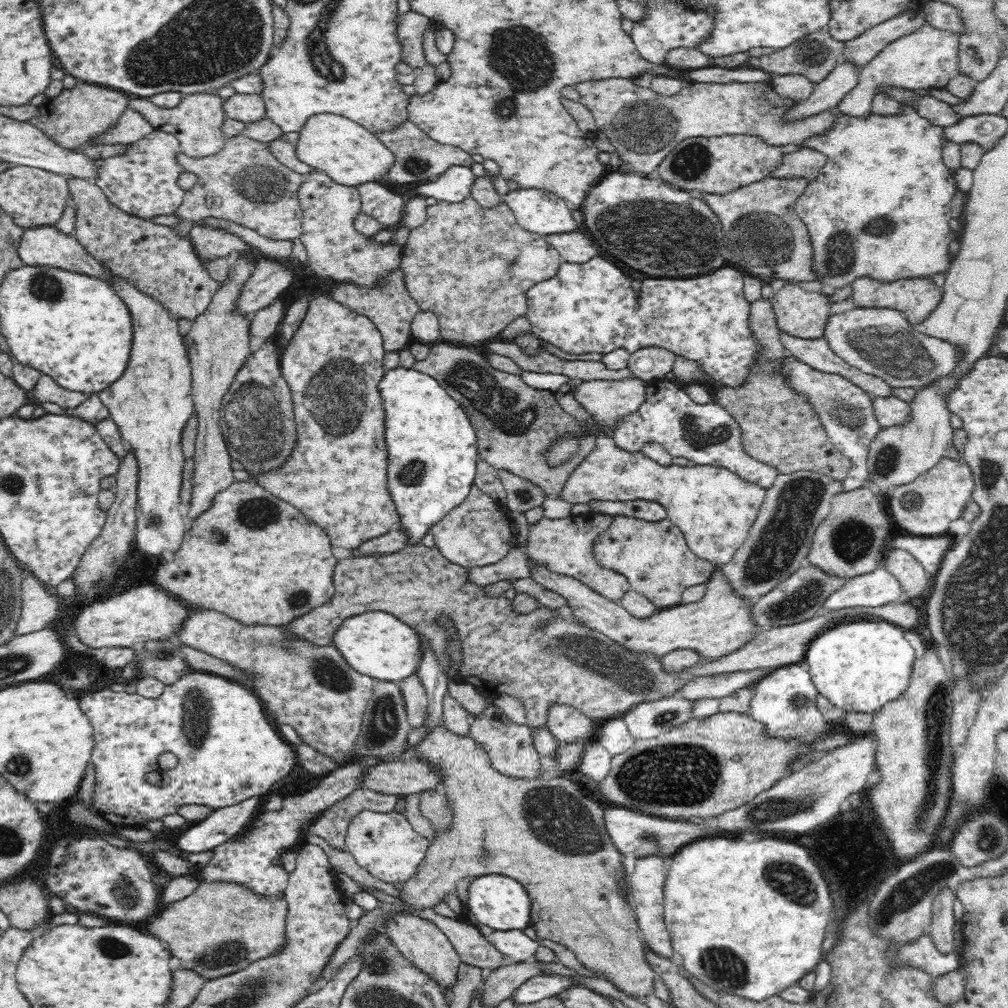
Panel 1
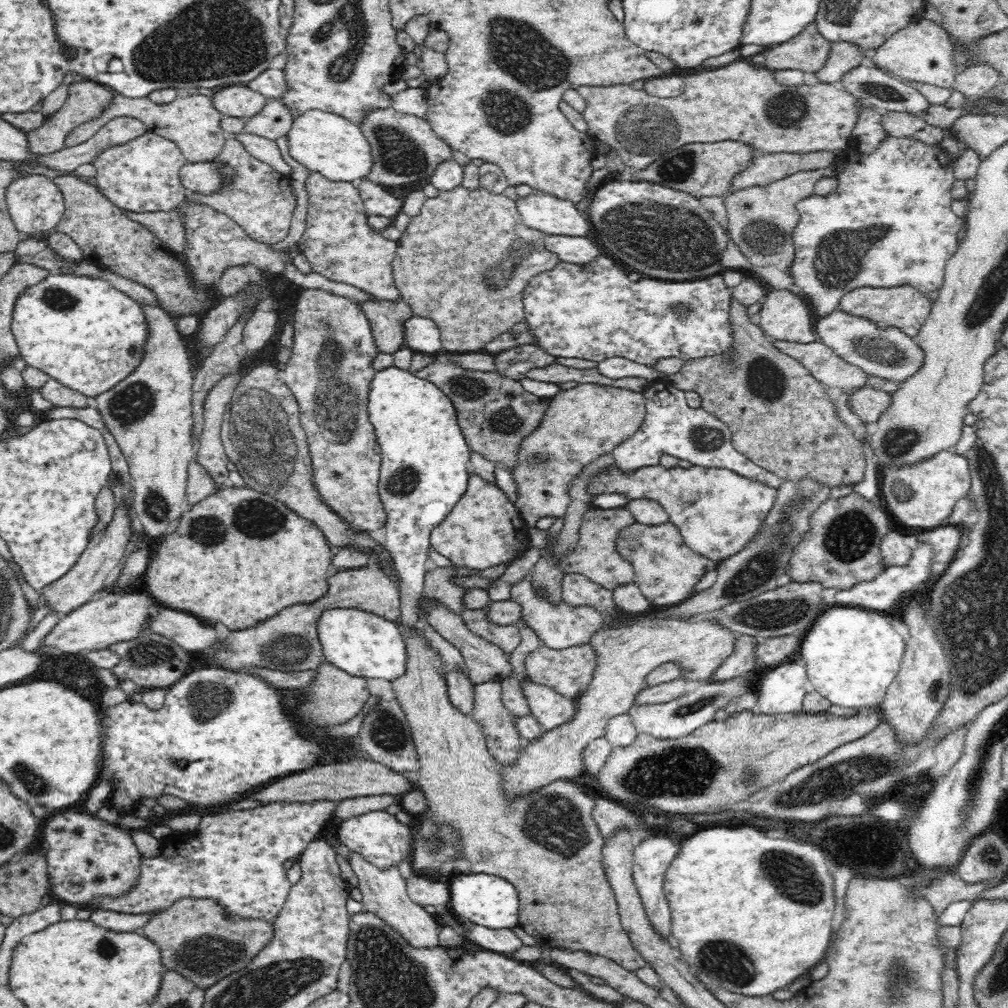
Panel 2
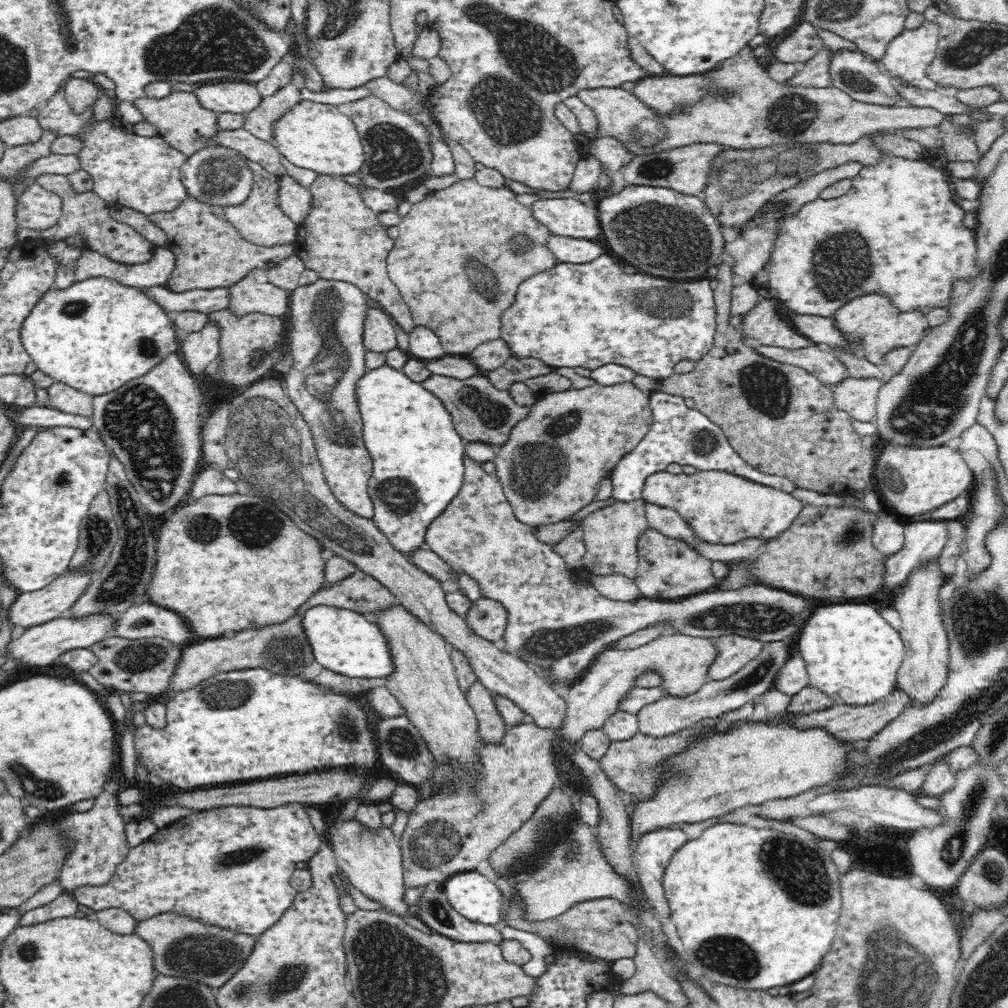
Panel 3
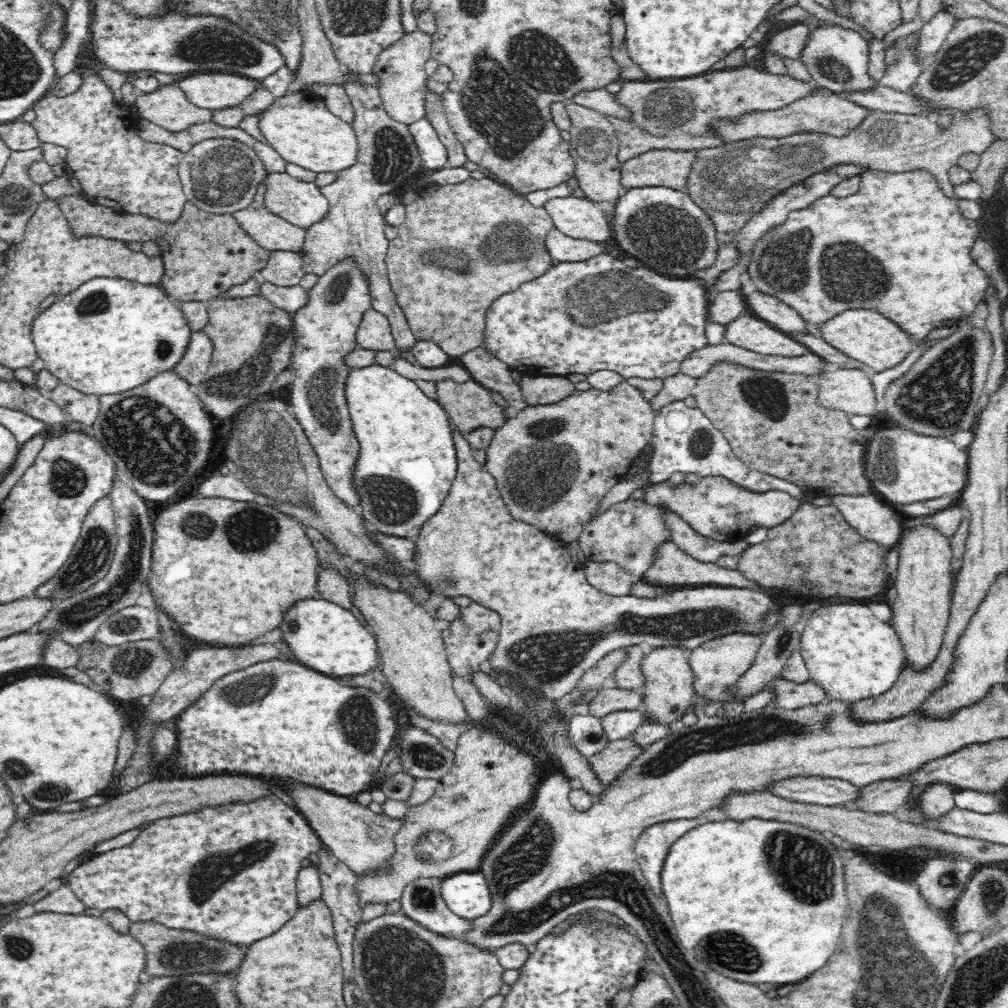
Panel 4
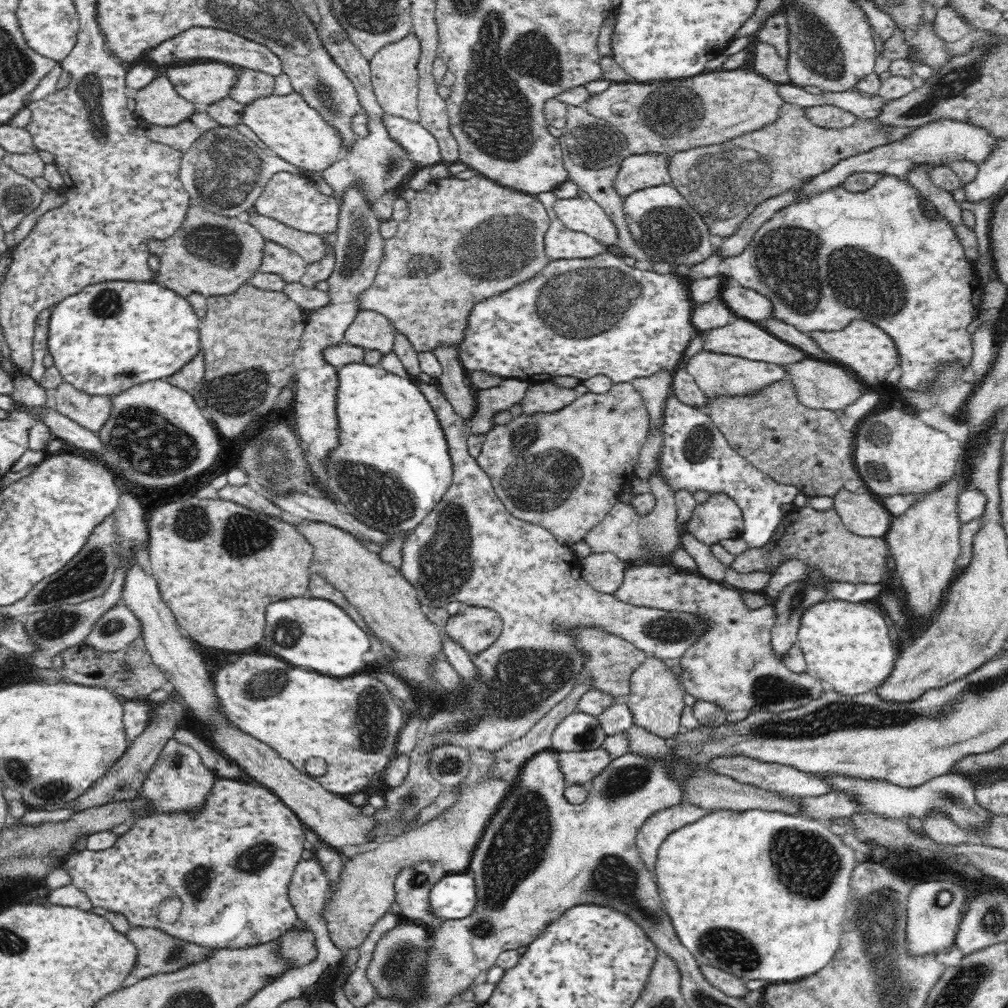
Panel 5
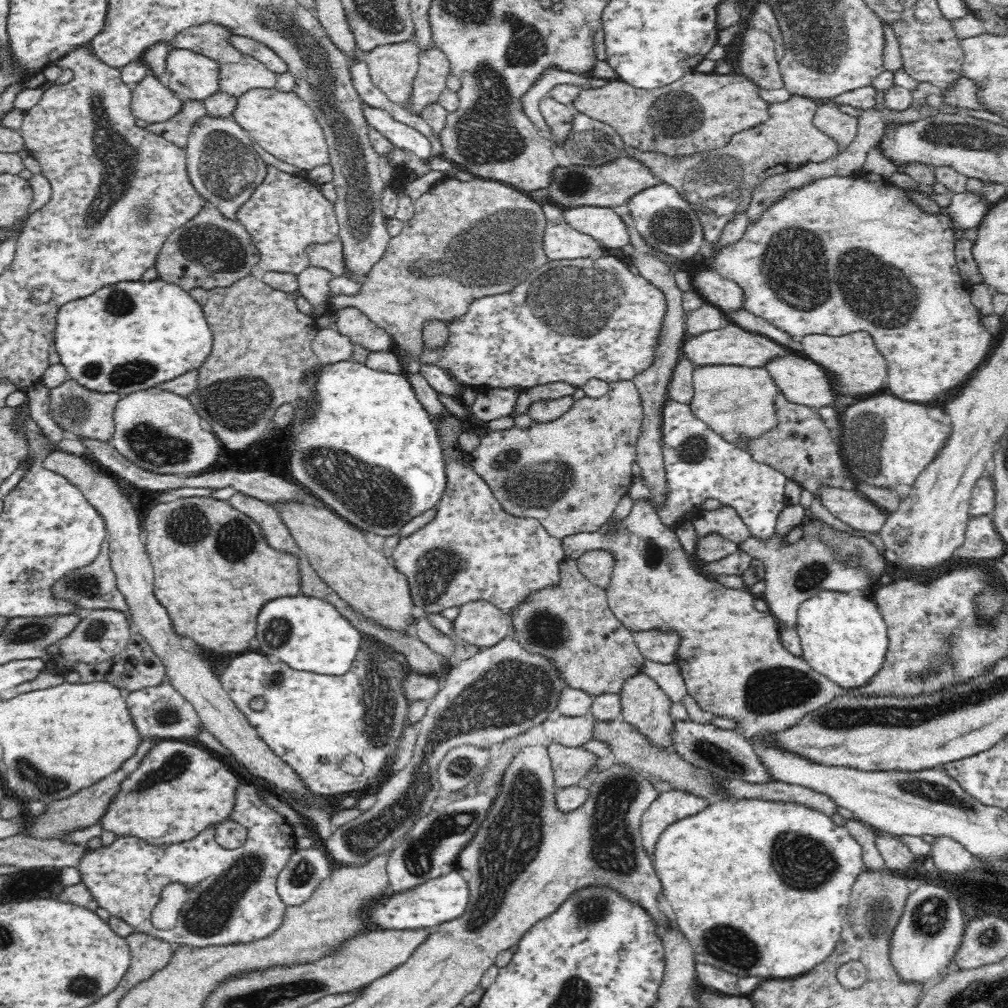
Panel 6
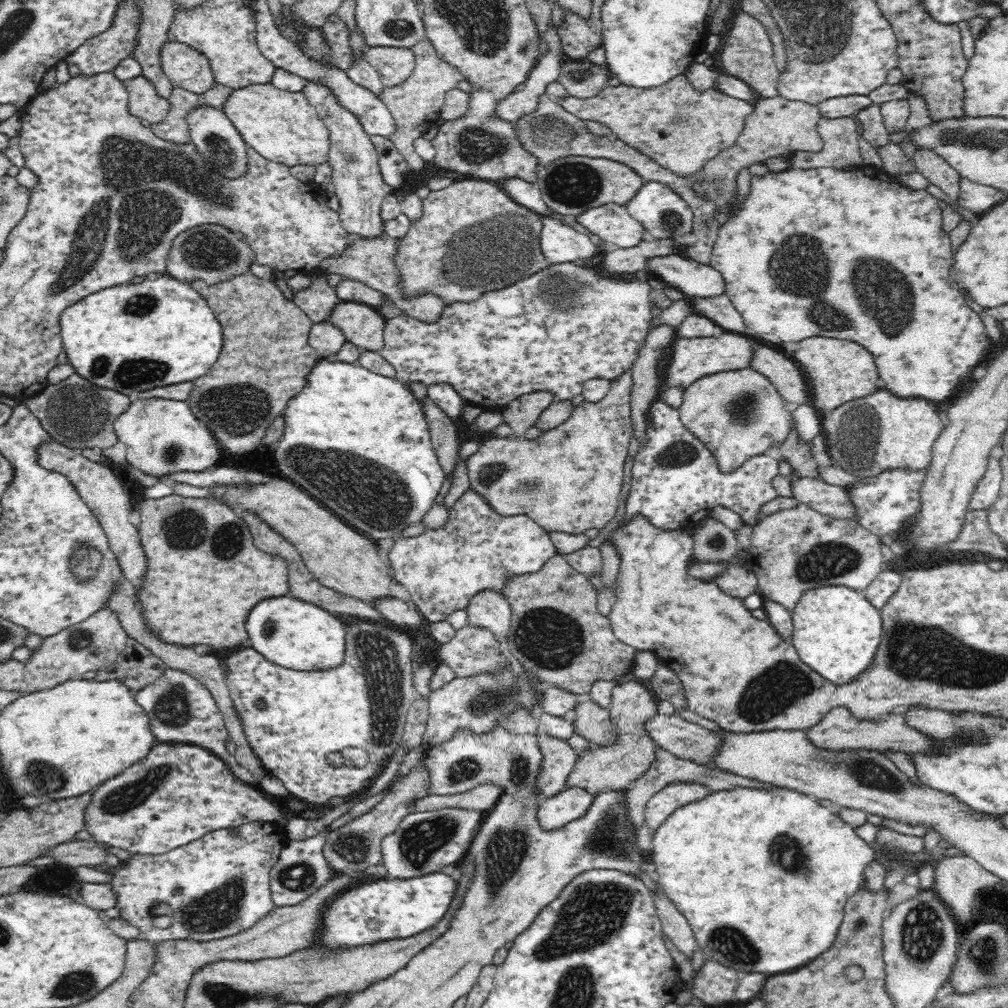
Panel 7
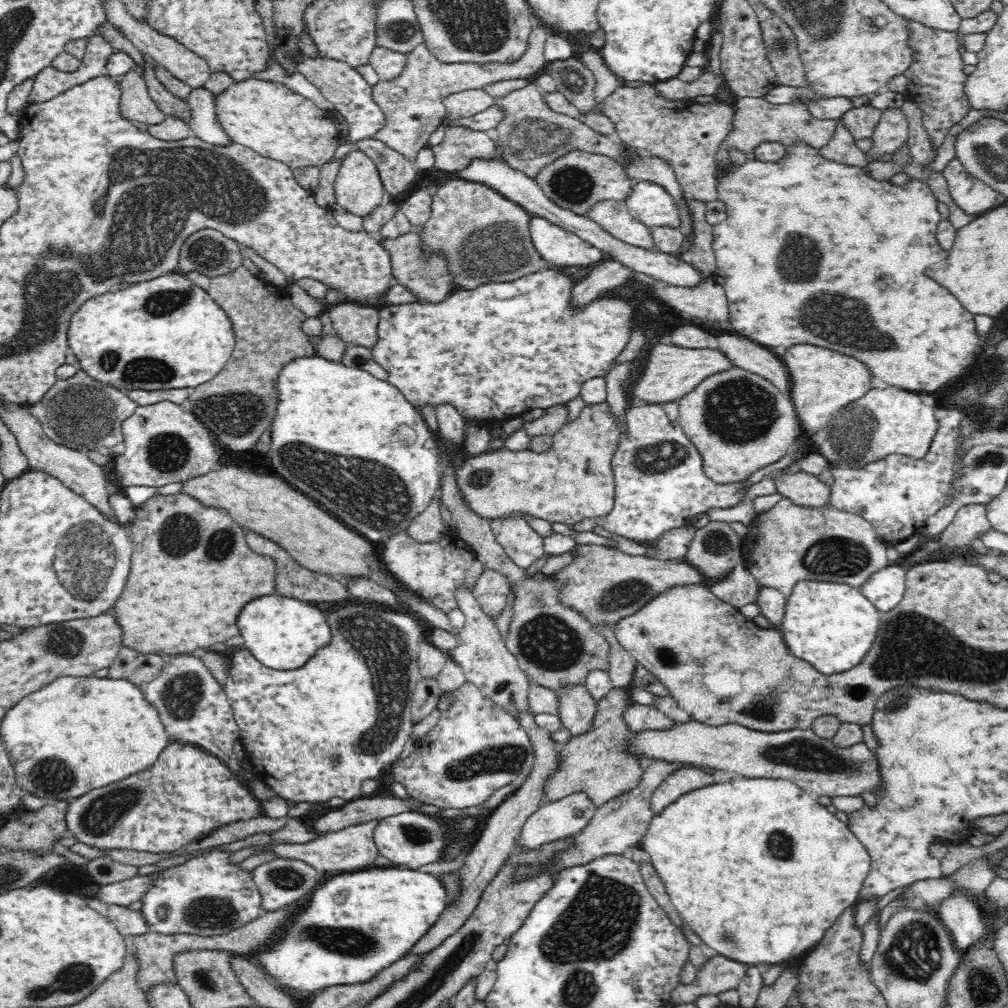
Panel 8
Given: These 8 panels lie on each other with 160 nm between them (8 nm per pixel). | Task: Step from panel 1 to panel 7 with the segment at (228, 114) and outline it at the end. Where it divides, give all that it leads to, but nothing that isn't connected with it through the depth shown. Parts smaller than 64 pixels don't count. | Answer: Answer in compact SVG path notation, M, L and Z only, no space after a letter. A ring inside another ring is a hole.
M166 40L159 52L163 72L173 86L201 96L216 84L206 56L191 46Z

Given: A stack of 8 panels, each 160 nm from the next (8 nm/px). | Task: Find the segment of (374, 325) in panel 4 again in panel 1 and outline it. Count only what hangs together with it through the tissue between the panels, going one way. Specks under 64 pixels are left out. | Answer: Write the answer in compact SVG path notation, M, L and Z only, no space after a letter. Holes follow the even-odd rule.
M400 268L392 271L385 278L383 287L364 287L354 283L337 283L331 292L331 297L344 306L367 316L382 335L383 347L386 352L399 351L407 348L412 342L411 324L418 314L419 308L416 301L410 297L406 285L402 282Z

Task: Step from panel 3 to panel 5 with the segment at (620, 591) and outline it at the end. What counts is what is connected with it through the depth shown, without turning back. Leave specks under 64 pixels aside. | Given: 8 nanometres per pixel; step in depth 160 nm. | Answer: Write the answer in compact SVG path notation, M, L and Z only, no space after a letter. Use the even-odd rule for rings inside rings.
M592 553L578 562L583 580L594 590L608 595L612 595L620 588L628 566L611 553Z

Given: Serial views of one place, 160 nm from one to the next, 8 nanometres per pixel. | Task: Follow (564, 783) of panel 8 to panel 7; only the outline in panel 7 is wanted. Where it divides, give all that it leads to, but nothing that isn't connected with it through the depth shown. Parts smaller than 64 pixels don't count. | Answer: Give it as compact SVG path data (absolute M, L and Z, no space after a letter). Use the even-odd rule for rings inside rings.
M631 681L616 684L607 708L610 722L614 725L614 740L610 744L591 745L578 753L578 760L566 780L566 788L580 787L594 796L608 791L628 790L632 782L638 780L650 768L659 748L644 728L644 720L657 714L657 701L653 691L639 683Z

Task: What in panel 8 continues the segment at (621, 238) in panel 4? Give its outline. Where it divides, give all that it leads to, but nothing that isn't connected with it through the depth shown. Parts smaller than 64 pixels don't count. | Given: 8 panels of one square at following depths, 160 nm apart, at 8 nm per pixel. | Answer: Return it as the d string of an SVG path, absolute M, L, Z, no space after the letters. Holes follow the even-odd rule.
M640 181L624 201L629 213L644 224L652 227L680 227L678 205L659 184Z

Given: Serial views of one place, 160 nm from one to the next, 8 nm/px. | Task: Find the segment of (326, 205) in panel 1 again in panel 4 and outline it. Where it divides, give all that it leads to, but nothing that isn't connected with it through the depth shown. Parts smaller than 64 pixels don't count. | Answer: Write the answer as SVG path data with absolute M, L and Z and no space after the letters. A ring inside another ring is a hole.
M345 68L345 90L352 103L355 116L353 130L357 138L356 161L346 170L335 173L335 180L321 189L321 194L329 201L329 211L326 218L319 223L313 224L307 228L304 244L302 245L301 255L303 260L303 269L305 273L316 274L321 277L327 270L330 270L334 264L353 256L357 260L359 267L367 276L370 285L371 308L376 309L386 316L391 324L391 334L394 337L394 352L402 358L407 352L412 352L417 343L408 326L408 321L404 317L402 309L398 307L394 293L390 289L390 281L387 278L385 256L389 241L384 237L384 226L386 226L385 215L380 212L377 201L387 193L395 198L402 199L406 192L412 190L414 184L425 176L429 171L433 174L435 170L421 168L420 153L416 148L416 143L410 135L408 125L400 124L388 116L382 107L382 100L376 87L359 80L362 74L354 73Z

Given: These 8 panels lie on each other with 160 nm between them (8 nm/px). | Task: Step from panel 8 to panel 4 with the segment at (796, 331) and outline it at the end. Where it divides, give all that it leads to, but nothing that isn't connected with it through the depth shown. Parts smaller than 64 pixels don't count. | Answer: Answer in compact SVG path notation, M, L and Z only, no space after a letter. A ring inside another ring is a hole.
M866 170L860 174L860 177L861 190L858 190L854 195L846 197L830 195L820 198L802 210L789 212L782 224L768 228L768 232L760 240L754 242L750 261L745 266L744 271L754 282L756 290L773 296L793 308L808 324L821 325L838 316L841 312L852 309L878 311L878 313L896 323L912 339L912 343L920 345L930 340L927 337L932 331L958 325L964 316L971 315L976 310L976 306L985 300L988 277L986 277L986 272L982 268L976 266L976 262L970 256L972 246L974 246L974 238L978 236L980 226L978 226L976 220L966 219L960 213L960 209L956 205L957 200L947 198L938 187L936 179L932 178L932 175L926 171L898 173Z

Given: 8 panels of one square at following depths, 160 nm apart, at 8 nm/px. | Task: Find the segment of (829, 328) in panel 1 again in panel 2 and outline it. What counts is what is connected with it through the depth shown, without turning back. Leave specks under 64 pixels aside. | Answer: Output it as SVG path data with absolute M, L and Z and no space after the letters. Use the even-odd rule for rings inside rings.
M834 311L825 317L819 317L814 325L820 341L829 346L848 364L860 367L872 376L897 380L901 383L902 380L912 376L923 364L924 351L916 345L914 339L896 328L881 332L872 321L844 311Z

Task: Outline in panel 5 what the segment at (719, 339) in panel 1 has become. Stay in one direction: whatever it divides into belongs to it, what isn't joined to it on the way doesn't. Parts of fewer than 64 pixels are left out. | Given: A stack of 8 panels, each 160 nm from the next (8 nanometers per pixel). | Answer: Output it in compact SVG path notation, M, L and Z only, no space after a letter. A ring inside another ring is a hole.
M608 252L590 258L551 260L540 272L536 272L526 282L522 282L499 295L486 298L472 307L468 318L466 318L462 340L456 346L458 359L460 359L460 364L465 368L466 373L484 371L503 379L520 379L530 384L555 381L557 377L574 377L583 381L597 374L608 376L613 384L618 384L630 382L634 378L652 376L664 368L668 372L673 372L680 364L682 354L684 354L690 340L698 335L697 329L690 322L694 304L690 302L687 286L688 283L683 282L683 278L676 274L660 275L655 271L640 271L636 267L626 265L622 258Z

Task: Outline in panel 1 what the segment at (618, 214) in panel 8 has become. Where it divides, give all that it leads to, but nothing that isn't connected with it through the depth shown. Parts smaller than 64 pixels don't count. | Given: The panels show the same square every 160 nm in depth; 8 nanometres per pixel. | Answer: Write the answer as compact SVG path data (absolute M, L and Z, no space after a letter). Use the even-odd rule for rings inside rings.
M520 189L503 197L518 224L539 235L578 231L572 211L557 195L542 189Z

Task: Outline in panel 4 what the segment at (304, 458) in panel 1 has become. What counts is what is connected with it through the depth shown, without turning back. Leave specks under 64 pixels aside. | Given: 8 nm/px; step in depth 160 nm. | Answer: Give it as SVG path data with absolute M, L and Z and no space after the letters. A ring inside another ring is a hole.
M348 256L327 270L307 293L308 304L297 310L293 317L296 338L291 356L291 367L295 372L295 379L290 386L290 402L287 404L312 445L318 457L318 463L320 463L321 473L329 488L344 503L356 506L360 499L352 485L352 466L358 458L358 440L352 432L350 413L348 413L346 404L345 384L351 367L344 363L344 356L350 350L358 348L355 344L356 334L364 312L371 308L370 285L357 260L353 256Z

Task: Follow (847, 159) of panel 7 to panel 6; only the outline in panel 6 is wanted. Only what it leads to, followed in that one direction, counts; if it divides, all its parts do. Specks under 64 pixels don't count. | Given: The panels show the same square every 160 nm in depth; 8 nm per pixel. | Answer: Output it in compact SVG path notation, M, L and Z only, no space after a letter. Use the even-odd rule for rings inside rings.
M819 104L813 125L836 141L838 148L834 156L846 150L858 132L857 119L844 114L834 105Z

